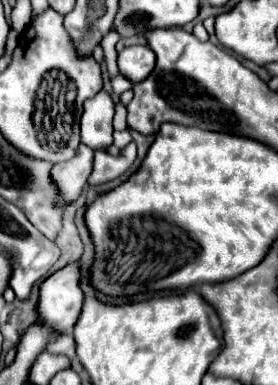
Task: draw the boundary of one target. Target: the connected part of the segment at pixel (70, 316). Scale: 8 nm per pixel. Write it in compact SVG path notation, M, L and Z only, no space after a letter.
M71 262L65 268L57 270L51 274L43 284L41 284L41 298L39 298L39 320L45 320L47 326L55 328L57 332L65 332L75 326L81 308L83 308L83 290L79 286L81 282L81 268L79 262Z

